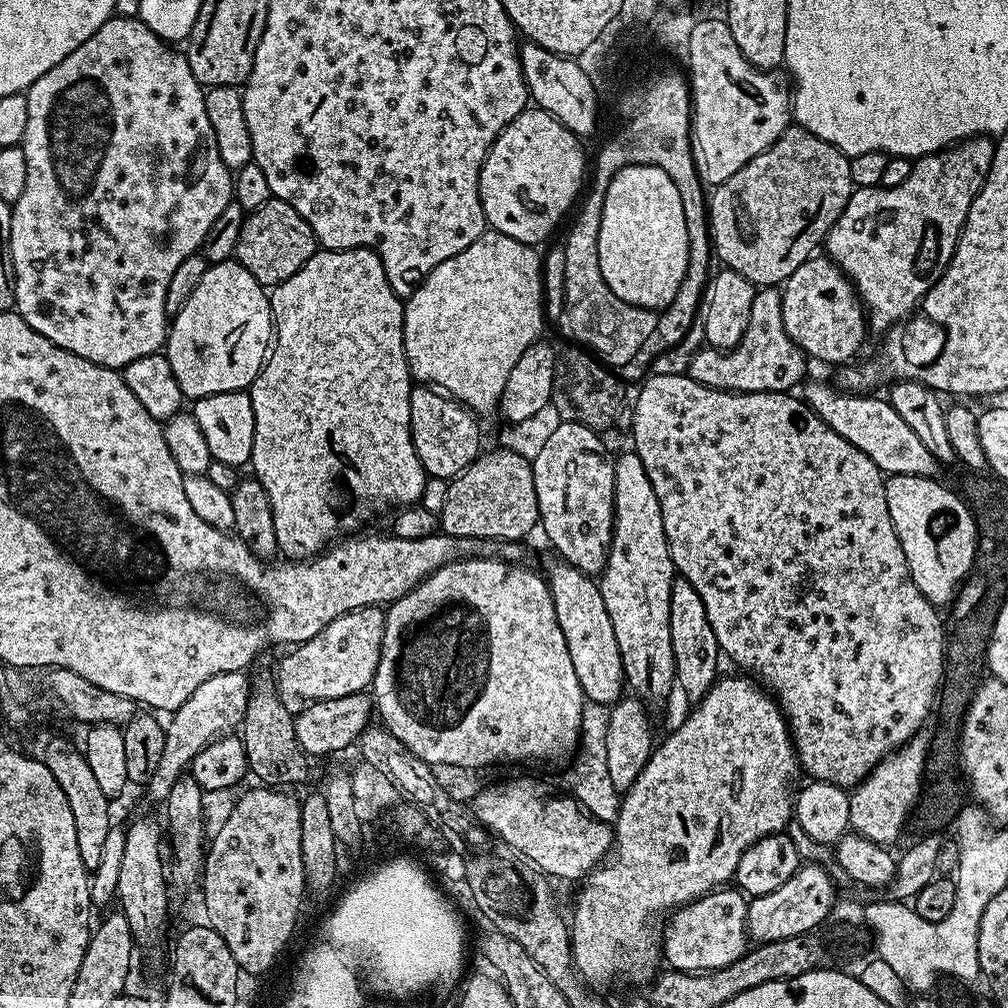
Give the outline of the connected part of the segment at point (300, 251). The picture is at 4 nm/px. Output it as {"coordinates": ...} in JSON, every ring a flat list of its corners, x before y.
{"coordinates":[[275,198,268,200,266,206,258,206,258,210,247,213,242,222,242,234,238,234,235,261,242,265,262,285,275,286,286,282,318,251,318,241,314,230,286,202]]}

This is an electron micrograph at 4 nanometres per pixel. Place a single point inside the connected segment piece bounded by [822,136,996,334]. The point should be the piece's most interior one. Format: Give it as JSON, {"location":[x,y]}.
{"location":[894,243]}

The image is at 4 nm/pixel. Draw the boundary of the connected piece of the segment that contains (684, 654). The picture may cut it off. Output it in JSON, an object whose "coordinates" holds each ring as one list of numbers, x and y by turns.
{"coordinates":[[681,576,676,577,671,586,670,646,674,650,675,687,679,691,681,688,689,705,695,706,716,683,716,671,720,668,722,653,718,638,714,638,714,626,710,626,710,618,706,618,706,606,702,606,702,598,694,590,694,586]]}

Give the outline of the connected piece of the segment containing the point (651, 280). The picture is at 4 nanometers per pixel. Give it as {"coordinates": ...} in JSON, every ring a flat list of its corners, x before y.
{"coordinates":[[626,166,614,174,606,190,604,205,600,207,596,249,602,278,622,302,663,310,676,300,678,286,682,286,688,265,688,235,686,214,682,214,682,194,678,194,678,186,674,186,674,178,670,178,666,170,658,170,658,166]]}

